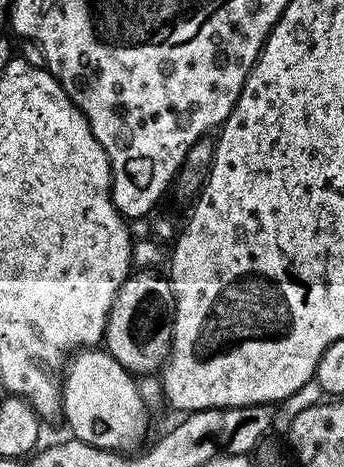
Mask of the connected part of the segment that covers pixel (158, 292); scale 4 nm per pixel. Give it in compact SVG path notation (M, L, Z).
M135 270L125 278L121 290L113 298L113 306L109 310L109 318L105 326L105 334L102 343L105 351L121 366L126 372L136 377L147 373L158 373L162 369L167 355L171 353L171 323L175 321L175 299L171 289L171 281L166 275L158 276L155 270Z

